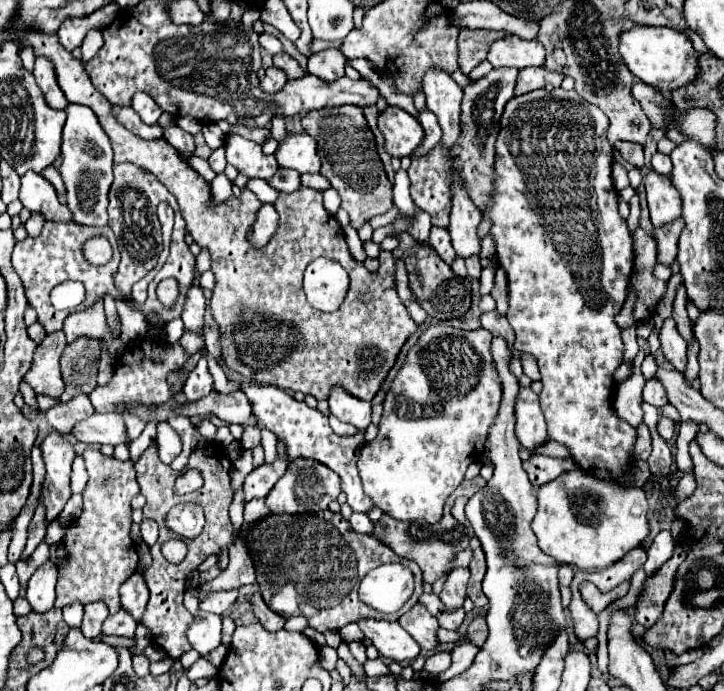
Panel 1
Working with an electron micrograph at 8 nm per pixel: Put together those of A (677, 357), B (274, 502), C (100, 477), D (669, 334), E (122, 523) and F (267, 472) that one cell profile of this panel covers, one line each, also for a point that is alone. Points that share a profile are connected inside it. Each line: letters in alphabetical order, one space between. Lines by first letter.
A D
B
C E
F

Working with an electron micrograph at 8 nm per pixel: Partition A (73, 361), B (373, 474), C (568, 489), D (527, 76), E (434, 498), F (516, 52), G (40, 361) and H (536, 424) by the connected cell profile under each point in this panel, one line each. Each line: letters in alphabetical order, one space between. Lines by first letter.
A
B E
C
D
F
G
H

